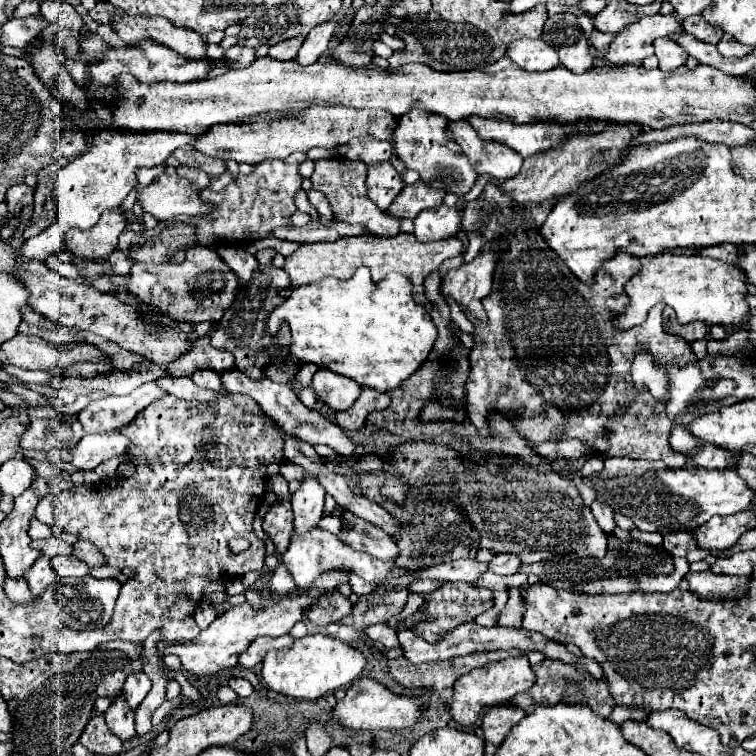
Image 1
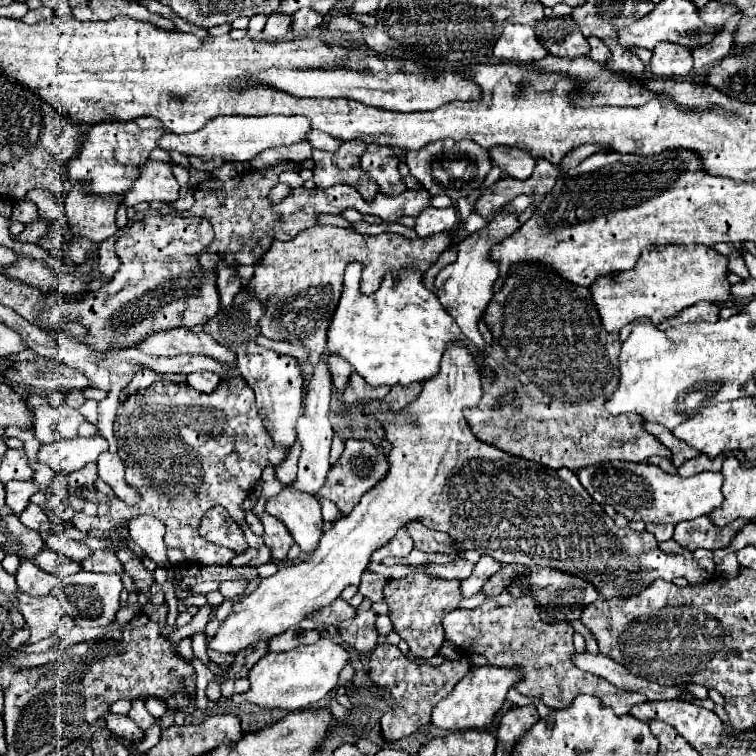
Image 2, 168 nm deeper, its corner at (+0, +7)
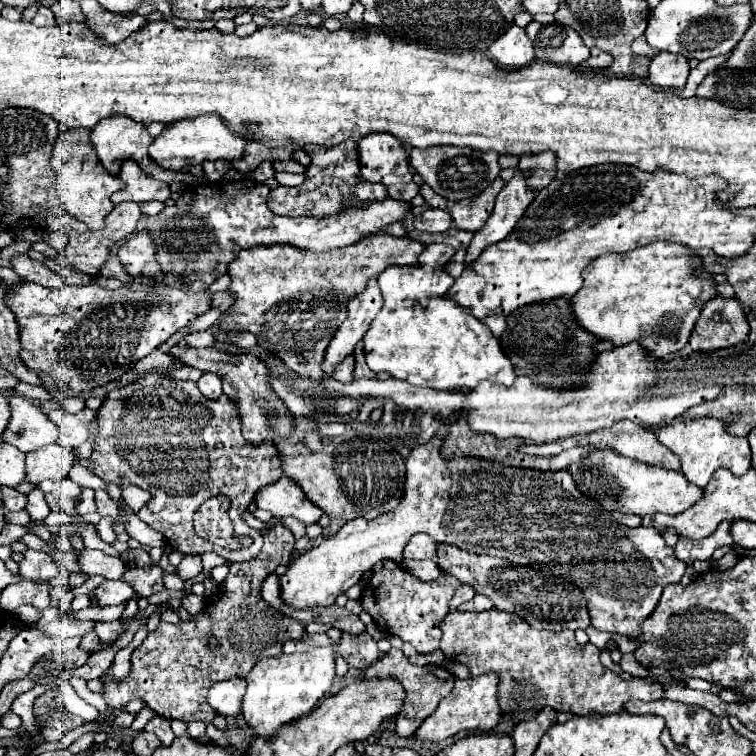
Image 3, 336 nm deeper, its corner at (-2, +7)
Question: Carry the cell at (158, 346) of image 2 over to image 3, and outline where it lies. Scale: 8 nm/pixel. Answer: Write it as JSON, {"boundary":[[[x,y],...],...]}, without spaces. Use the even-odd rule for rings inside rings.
{"boundary":[[[174,345],[170,349],[170,355],[176,357],[184,365],[196,367],[200,371],[214,371],[216,375],[220,375],[222,385],[224,385],[224,395],[228,399],[236,401],[236,405],[238,405],[238,411],[242,415],[242,435],[246,439],[250,439],[252,443],[260,443],[264,439],[272,441],[276,435],[290,435],[290,429],[292,429],[290,413],[282,401],[270,401],[272,387],[268,381],[268,369],[260,357],[256,357],[254,353],[226,353],[216,347],[196,349],[190,345],[186,349],[182,349],[180,345]],[[270,411],[280,413],[280,417],[276,421],[270,421],[270,425],[268,425],[266,413],[270,413]]]}

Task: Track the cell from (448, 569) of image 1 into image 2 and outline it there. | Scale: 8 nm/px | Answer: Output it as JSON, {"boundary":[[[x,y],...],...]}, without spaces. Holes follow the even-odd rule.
{"boundary":[[[286,485],[266,503],[266,511],[280,519],[304,553],[312,553],[322,535],[322,513],[316,497]]]}

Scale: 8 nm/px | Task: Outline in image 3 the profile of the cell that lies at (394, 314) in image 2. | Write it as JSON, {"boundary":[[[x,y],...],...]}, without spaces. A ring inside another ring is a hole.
{"boundary":[[[420,255],[418,257],[418,264],[416,265],[406,265],[406,267],[388,267],[380,277],[378,277],[378,285],[382,285],[382,295],[384,295],[384,307],[382,311],[376,315],[376,321],[370,323],[370,329],[366,331],[362,343],[364,343],[364,355],[366,355],[366,363],[368,367],[374,371],[374,373],[388,373],[400,381],[406,381],[406,383],[412,383],[412,385],[418,385],[418,387],[432,387],[432,389],[454,389],[454,387],[468,387],[468,389],[474,389],[480,381],[490,381],[490,383],[502,383],[506,387],[512,385],[512,381],[516,379],[514,375],[514,369],[512,369],[512,363],[508,361],[508,357],[502,353],[502,347],[498,343],[498,339],[492,335],[492,331],[480,323],[476,317],[472,315],[466,315],[462,313],[462,309],[452,301],[452,299],[446,299],[442,297],[450,287],[452,287],[454,279],[444,271],[444,265],[438,265],[438,263],[432,263],[432,265],[420,265]],[[426,286],[434,287],[434,293],[438,295],[432,295],[432,297],[426,296]]]}

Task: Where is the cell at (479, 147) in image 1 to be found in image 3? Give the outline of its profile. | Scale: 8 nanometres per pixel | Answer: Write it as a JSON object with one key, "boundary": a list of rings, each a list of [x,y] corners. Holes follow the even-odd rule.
{"boundary":[[[552,151],[522,155],[518,169],[526,175],[526,183],[532,189],[544,189],[556,175],[556,155],[552,155]]]}

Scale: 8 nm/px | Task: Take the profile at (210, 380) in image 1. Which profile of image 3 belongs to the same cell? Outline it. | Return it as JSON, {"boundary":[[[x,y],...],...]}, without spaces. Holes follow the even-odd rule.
{"boundary":[[[210,371],[202,373],[202,377],[198,379],[198,387],[200,387],[200,391],[202,391],[202,395],[206,399],[218,399],[222,395],[220,379],[218,379],[218,375],[214,375]]]}

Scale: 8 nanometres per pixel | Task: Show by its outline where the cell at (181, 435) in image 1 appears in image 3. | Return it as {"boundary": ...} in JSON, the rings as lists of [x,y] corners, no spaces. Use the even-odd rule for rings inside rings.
{"boundary":[[[144,375],[134,383],[114,389],[106,395],[104,405],[98,411],[100,433],[94,439],[92,459],[96,473],[114,473],[106,477],[110,481],[126,479],[146,489],[152,499],[140,509],[138,517],[152,529],[160,531],[172,549],[184,555],[202,555],[216,551],[214,545],[194,533],[192,515],[212,495],[226,495],[230,499],[230,519],[238,525],[240,533],[254,539],[250,555],[238,555],[238,551],[220,549],[218,553],[226,561],[248,561],[262,549],[262,535],[252,531],[242,519],[240,511],[248,507],[258,487],[274,483],[282,477],[278,451],[272,443],[254,445],[242,435],[242,419],[238,407],[230,399],[202,399],[196,385],[188,385],[184,393],[190,397],[180,403],[174,397],[168,403],[154,403],[146,391],[172,391],[172,379],[168,375]],[[128,397],[140,397],[140,403],[128,403]]]}

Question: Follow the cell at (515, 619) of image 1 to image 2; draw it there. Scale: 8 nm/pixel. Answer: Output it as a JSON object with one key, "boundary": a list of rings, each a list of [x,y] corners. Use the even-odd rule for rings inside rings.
{"boundary":[[[504,591],[494,599],[486,599],[476,609],[456,609],[448,613],[442,619],[442,627],[446,639],[452,641],[456,647],[460,647],[464,653],[484,655],[492,665],[520,667],[524,671],[524,679],[518,683],[518,693],[536,697],[550,709],[566,709],[580,693],[598,697],[604,707],[616,709],[618,715],[628,713],[632,705],[644,701],[642,693],[622,691],[612,683],[608,683],[606,679],[580,671],[572,661],[572,657],[576,655],[572,643],[574,627],[570,623],[546,625],[538,617],[532,597],[514,599],[508,595],[508,591]],[[526,629],[536,629],[536,631],[526,631]]]}

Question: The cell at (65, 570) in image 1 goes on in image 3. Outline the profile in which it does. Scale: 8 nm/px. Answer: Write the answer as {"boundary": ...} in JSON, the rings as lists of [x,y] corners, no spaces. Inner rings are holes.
{"boundary":[[[28,549],[24,553],[24,561],[20,563],[20,575],[30,577],[30,579],[48,581],[48,579],[54,579],[60,575],[60,567],[48,553]]]}

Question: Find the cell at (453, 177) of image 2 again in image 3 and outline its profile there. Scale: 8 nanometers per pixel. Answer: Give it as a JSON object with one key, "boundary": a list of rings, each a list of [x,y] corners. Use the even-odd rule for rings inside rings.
{"boundary":[[[428,147],[412,149],[410,165],[438,195],[450,201],[470,199],[482,193],[500,173],[498,155],[494,151],[474,151],[470,147]]]}

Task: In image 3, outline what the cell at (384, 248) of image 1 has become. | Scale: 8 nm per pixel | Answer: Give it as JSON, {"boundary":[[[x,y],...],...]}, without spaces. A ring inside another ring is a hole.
{"boundary":[[[382,233],[366,235],[366,239],[358,239],[356,243],[332,249],[326,253],[302,251],[300,247],[288,247],[288,243],[276,243],[266,247],[250,247],[238,253],[238,257],[228,265],[230,273],[230,291],[236,295],[236,303],[222,315],[220,327],[226,331],[250,331],[256,335],[258,345],[278,355],[292,371],[302,377],[320,379],[320,361],[322,355],[334,337],[334,331],[346,319],[346,301],[350,295],[360,295],[366,289],[370,279],[376,279],[384,271],[384,245],[408,243],[402,237],[390,237]]]}

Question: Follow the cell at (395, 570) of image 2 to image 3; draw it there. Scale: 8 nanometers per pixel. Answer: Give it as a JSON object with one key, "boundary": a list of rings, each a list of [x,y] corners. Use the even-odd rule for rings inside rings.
{"boundary":[[[426,559],[426,561],[402,561],[402,565],[412,577],[416,577],[420,581],[436,581],[442,575],[442,571],[436,567],[436,563],[432,559]]]}

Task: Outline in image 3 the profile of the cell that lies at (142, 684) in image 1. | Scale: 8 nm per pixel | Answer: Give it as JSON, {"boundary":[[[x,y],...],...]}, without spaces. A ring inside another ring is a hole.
{"boundary":[[[154,715],[154,717],[146,723],[144,731],[154,733],[154,735],[162,741],[162,745],[170,745],[170,743],[174,741],[174,737],[176,737],[176,735],[172,733],[172,729],[170,729],[170,721],[168,721],[168,719],[162,719],[160,715]]]}

